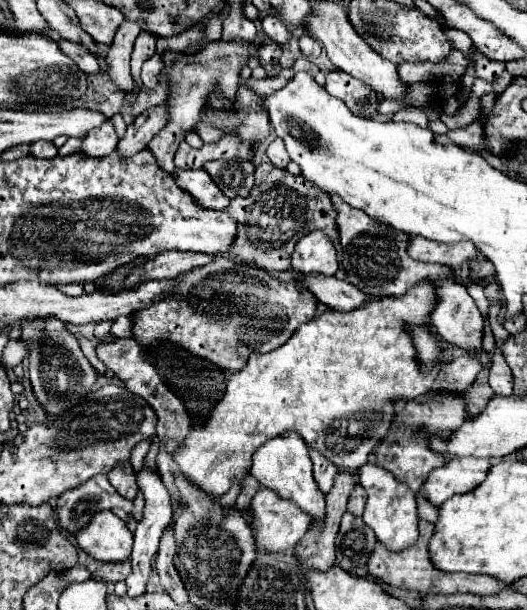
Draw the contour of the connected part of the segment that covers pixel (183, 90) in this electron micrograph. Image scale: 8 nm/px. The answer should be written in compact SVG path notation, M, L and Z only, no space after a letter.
M218 40L218 42L210 42L202 52L198 52L194 56L176 56L172 66L166 68L166 76L168 76L168 94L166 94L168 122L146 146L154 154L158 166L164 172L168 172L168 174L176 172L176 166L172 162L176 148L184 140L186 132L194 130L194 126L198 122L198 114L204 108L206 98L216 88L216 84L228 98L234 98L234 94L238 90L238 80L240 80L240 66L248 62L248 50L250 50L250 44L246 44L246 42Z

